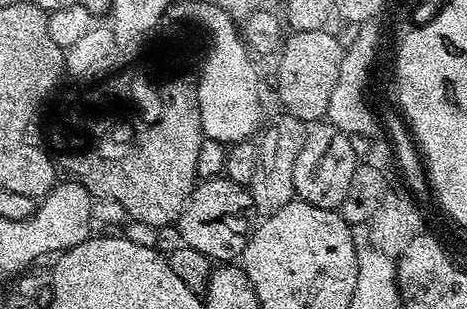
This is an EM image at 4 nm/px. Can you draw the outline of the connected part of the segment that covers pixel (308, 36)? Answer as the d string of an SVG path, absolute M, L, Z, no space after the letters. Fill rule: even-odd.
M318 30L291 33L277 54L282 108L304 123L315 123L326 118L333 87L337 87L337 75L341 75L342 58L342 43L323 36Z

